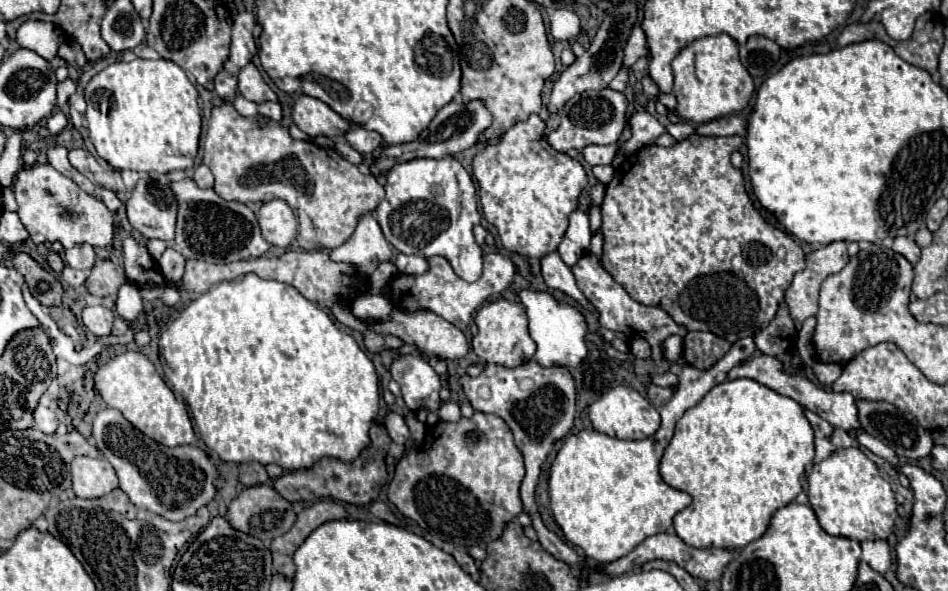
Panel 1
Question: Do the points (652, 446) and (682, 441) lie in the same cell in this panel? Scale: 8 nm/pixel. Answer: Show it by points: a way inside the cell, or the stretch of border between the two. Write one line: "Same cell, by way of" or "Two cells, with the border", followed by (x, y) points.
Two cells, with the border (691, 495), (667, 485), (661, 477), (659, 467), (663, 453), (673, 438), (677, 421), (681, 419), (687, 409), (697, 405), (708, 393)

